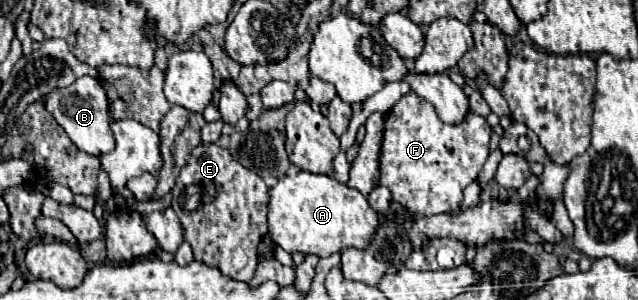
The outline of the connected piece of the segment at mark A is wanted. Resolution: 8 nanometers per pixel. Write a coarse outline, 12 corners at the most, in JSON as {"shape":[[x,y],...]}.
{"shape":[[289,172],[269,234],[327,258],[369,248],[385,216],[347,184]]}

